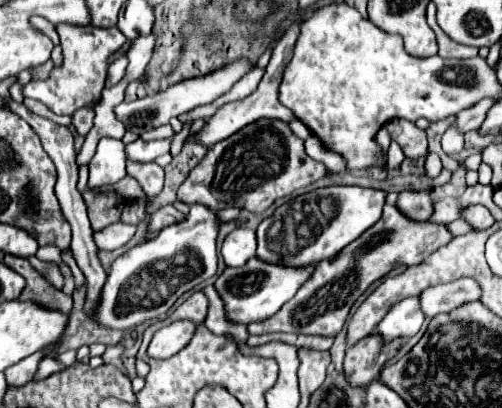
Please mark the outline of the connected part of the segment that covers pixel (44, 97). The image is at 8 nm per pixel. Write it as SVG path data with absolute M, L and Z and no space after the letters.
M56 25L60 35L60 45L64 53L64 63L60 69L52 69L46 81L30 81L22 87L24 97L32 97L42 101L56 115L72 115L76 109L98 101L104 79L106 79L106 57L122 47L126 37L118 31L118 27L84 27L84 25Z

